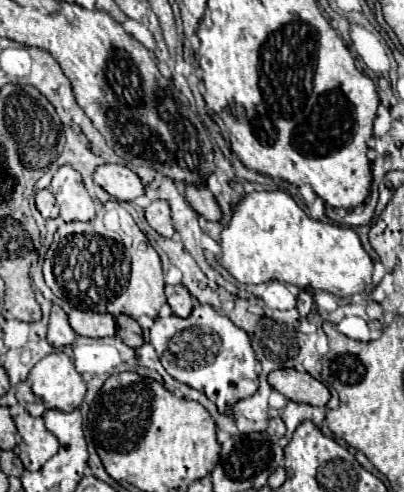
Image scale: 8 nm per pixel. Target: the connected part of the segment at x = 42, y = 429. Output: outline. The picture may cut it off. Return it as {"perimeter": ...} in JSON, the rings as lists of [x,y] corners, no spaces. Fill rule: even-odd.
{"perimeter":[[[24,412],[14,416],[14,424],[22,436],[22,442],[14,448],[14,452],[20,456],[26,470],[40,470],[58,452],[58,438],[50,434],[42,416],[34,418]]]}

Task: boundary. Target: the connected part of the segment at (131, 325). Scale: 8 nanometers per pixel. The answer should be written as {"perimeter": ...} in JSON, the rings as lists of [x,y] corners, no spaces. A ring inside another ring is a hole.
{"perimeter":[[[120,314],[116,318],[116,326],[118,326],[118,336],[122,338],[122,342],[126,346],[132,346],[132,348],[138,348],[144,344],[144,338],[142,338],[142,330],[140,330],[140,324],[126,316],[126,314]]]}

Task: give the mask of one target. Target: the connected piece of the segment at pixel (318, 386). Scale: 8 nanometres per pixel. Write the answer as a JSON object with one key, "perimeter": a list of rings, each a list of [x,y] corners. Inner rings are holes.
{"perimeter":[[[282,368],[282,370],[270,372],[268,382],[274,390],[278,390],[280,394],[284,394],[288,400],[294,400],[294,402],[326,406],[326,402],[330,400],[330,390],[308,372]]]}

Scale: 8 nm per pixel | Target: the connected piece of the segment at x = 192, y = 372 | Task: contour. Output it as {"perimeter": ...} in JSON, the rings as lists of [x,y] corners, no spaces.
{"perimeter":[[[210,304],[194,306],[188,318],[156,318],[150,328],[150,344],[172,378],[204,392],[222,414],[232,414],[236,402],[250,398],[258,390],[256,354],[248,334],[230,318],[218,314]]]}

